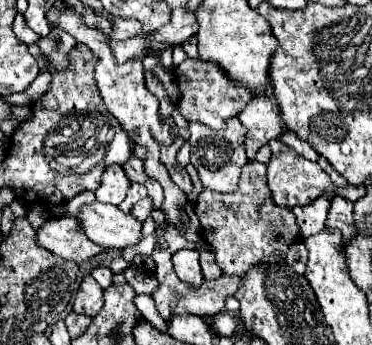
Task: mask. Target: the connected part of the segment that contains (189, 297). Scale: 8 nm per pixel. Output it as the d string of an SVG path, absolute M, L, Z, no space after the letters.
M157 227L157 241L161 243L163 251L159 251L159 247L155 247L155 253L153 253L153 261L157 263L157 269L155 269L155 277L159 279L159 289L153 293L153 299L157 303L157 311L161 313L161 317L169 323L169 317L171 313L193 313L193 315L201 315L201 317L213 317L217 315L219 311L225 309L225 299L235 295L237 293L237 287L241 285L241 277L237 275L221 275L219 279L215 281L203 281L203 287L199 289L193 289L191 285L183 283L175 271L173 271L173 265L171 265L171 255L169 255L169 249L167 249L167 243L163 239L163 231L161 227Z

